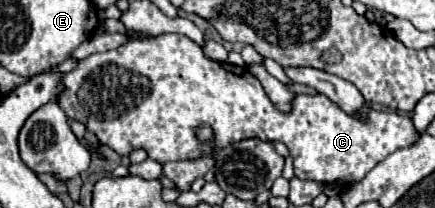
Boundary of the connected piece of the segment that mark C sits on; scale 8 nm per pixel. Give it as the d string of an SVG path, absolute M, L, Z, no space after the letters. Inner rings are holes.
M164 33L154 39L138 39L110 49L104 53L94 53L88 59L80 61L76 69L64 75L64 93L58 97L58 105L64 113L80 121L92 131L104 145L114 149L118 155L128 155L134 147L140 147L148 153L150 159L158 163L194 159L202 153L218 151L230 143L242 139L262 139L262 141L282 141L292 159L294 173L298 179L314 179L320 183L344 181L346 185L360 181L370 169L374 169L382 159L386 159L396 149L408 147L418 139L418 133L408 115L386 113L364 109L362 121L346 115L336 103L324 95L296 95L290 113L280 113L274 109L272 101L264 93L260 81L244 67L230 63L218 63L204 57L202 49L184 35ZM202 123L212 125L216 133L214 145L200 145L194 137L196 127Z

